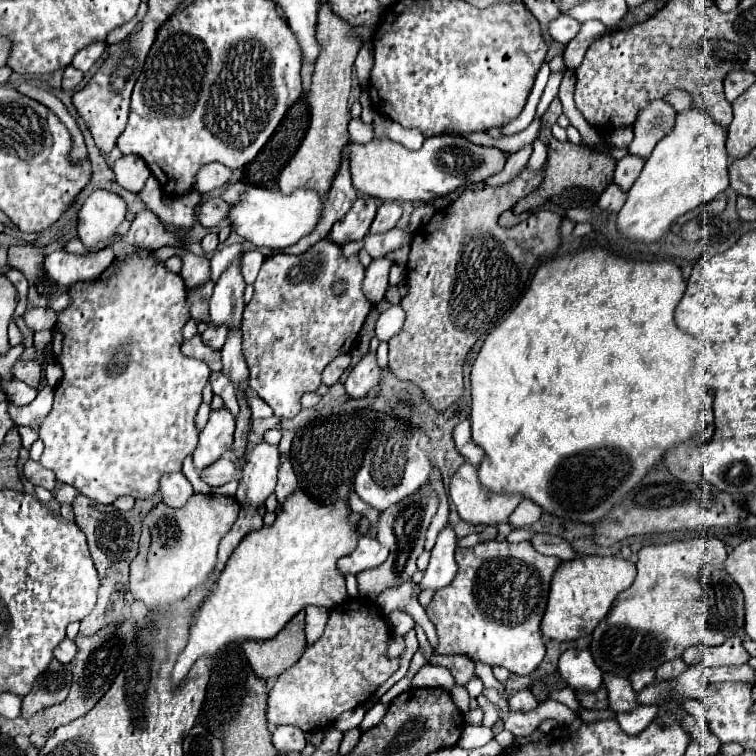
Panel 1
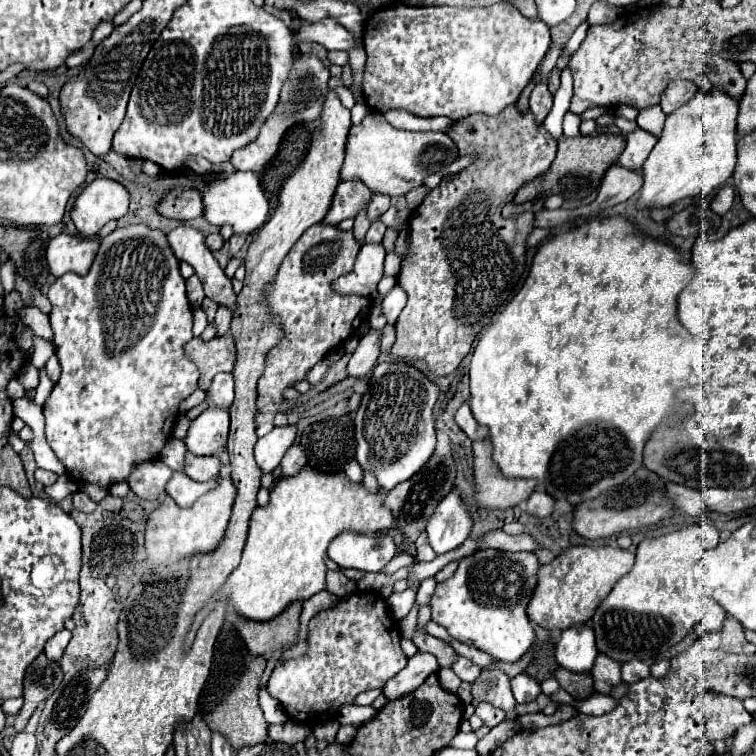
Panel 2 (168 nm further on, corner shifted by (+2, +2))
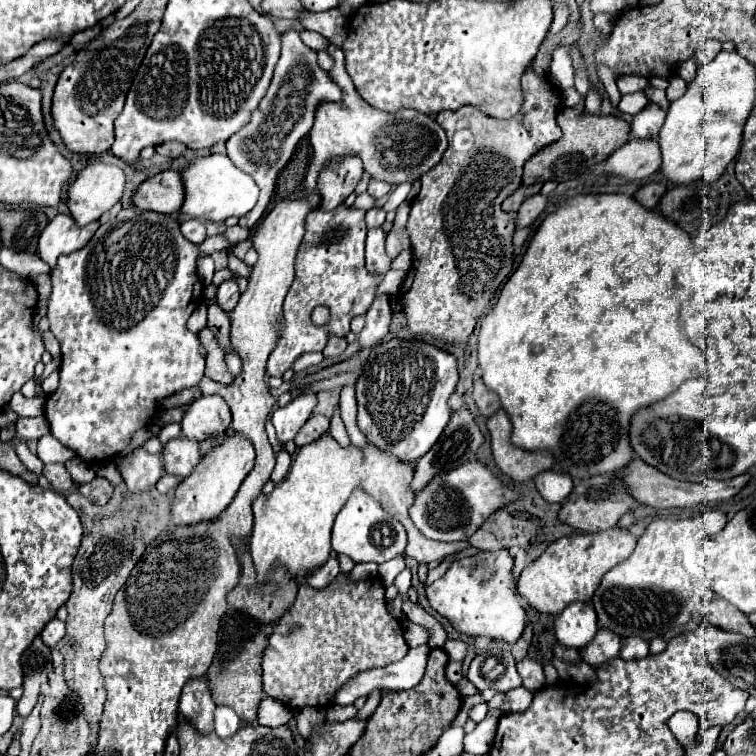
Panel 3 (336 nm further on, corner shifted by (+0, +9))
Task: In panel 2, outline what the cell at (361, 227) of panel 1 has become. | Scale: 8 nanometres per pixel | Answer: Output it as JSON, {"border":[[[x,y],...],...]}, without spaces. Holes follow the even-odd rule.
{"border":[[[359,179],[341,181],[335,189],[331,207],[323,219],[327,225],[337,225],[347,217],[355,217],[363,207],[367,207],[371,199],[371,189]]]}

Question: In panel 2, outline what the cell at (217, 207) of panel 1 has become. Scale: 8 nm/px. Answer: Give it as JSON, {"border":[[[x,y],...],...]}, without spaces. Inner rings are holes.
{"border":[[[171,189],[159,203],[157,213],[169,219],[195,219],[203,215],[201,193],[197,189]]]}

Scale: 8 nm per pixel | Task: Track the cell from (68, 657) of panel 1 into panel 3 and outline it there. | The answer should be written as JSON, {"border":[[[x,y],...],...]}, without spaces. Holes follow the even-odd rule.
{"border":[[[53,618],[53,620],[43,628],[43,632],[41,632],[41,640],[43,640],[49,648],[53,648],[59,640],[63,640],[63,636],[65,636],[65,622],[61,622],[61,620],[57,620],[57,618]]]}

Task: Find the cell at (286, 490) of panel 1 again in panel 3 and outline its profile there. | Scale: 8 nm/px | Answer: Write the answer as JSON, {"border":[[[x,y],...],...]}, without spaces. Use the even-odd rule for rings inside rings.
{"border":[[[321,414],[311,416],[311,418],[307,420],[307,424],[305,424],[305,426],[297,432],[297,436],[295,436],[295,444],[297,444],[297,448],[315,442],[315,440],[321,438],[327,430],[329,430],[329,418],[321,416]]]}

